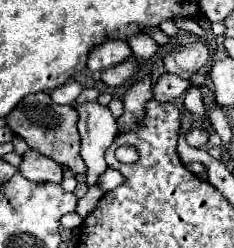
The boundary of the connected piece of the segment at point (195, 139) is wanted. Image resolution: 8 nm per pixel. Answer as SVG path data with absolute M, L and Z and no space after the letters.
M190 127L186 133L186 141L192 147L202 147L208 143L208 133L202 127Z

